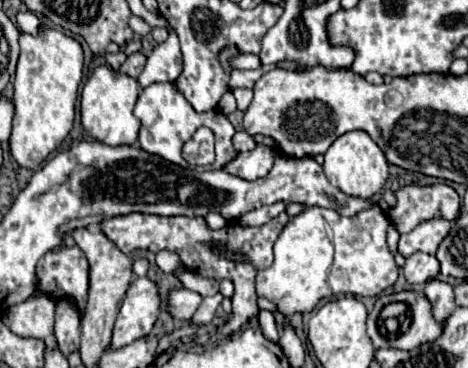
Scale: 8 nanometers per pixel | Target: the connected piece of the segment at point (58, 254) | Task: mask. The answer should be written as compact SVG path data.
M60 247L40 259L40 287L34 295L46 293L52 299L70 297L82 311L88 297L88 261L80 247Z

